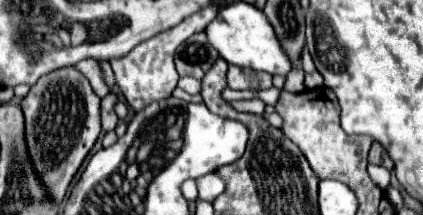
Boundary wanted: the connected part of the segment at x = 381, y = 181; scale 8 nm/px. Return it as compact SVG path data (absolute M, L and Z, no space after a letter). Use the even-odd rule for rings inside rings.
M368 165L368 175L380 189L390 185L390 171L386 171L382 165Z

